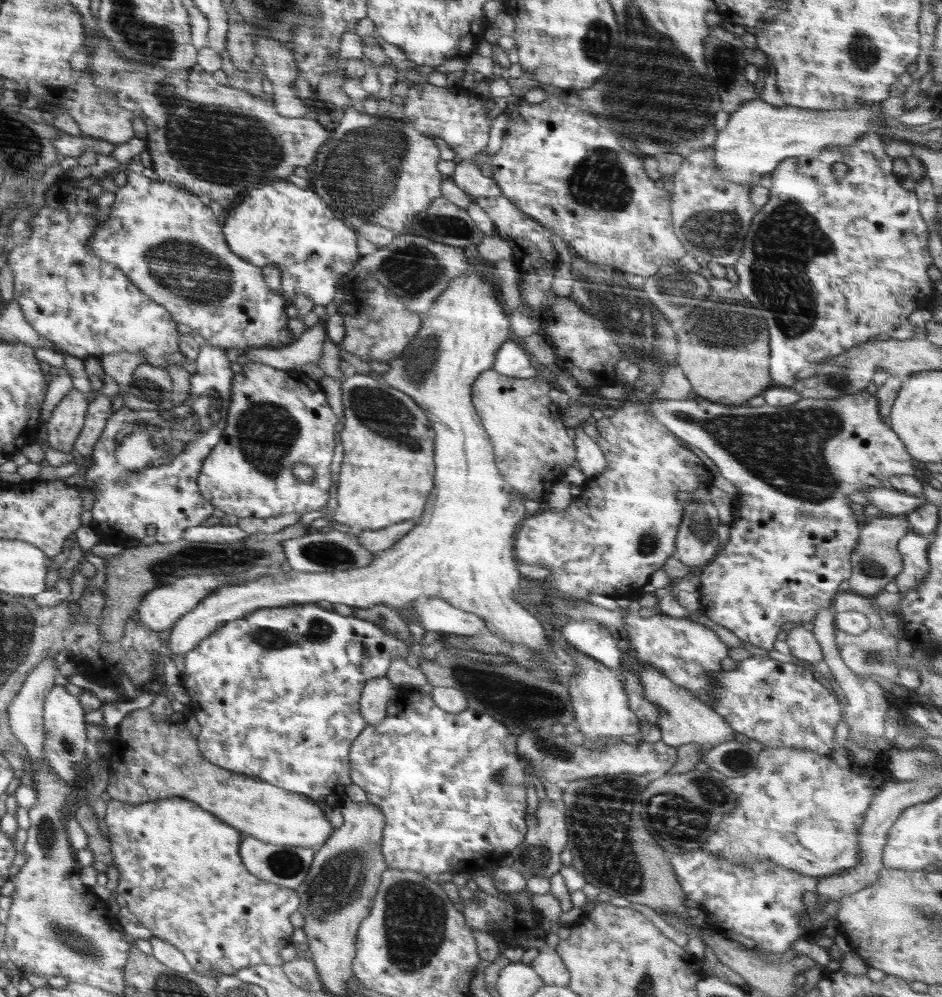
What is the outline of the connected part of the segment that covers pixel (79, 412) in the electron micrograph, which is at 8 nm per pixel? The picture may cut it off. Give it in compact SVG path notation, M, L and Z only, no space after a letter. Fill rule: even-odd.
M74 388L58 402L46 422L48 444L52 449L72 452L84 426L88 404L85 393Z

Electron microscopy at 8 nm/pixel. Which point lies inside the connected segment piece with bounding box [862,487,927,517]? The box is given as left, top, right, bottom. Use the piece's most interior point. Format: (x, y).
(892, 502)

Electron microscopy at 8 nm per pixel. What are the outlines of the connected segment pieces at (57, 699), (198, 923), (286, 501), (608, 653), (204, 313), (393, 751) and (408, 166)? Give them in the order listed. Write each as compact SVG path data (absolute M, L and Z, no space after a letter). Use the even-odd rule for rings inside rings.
M63 682L50 689L49 696L45 700L45 754L50 768L60 775L62 782L76 780L76 772L72 770L74 762L82 762L86 758L86 721L85 708L81 706L81 700L68 693Z
M182 797L148 801L141 805L114 799L109 799L106 803L106 828L108 828L110 842L112 843L116 868L120 872L116 890L127 902L124 912L128 916L137 921L140 926L150 930L153 937L180 950L186 961L190 964L190 967L196 973L208 974L210 969L215 969L218 971L218 974L234 975L238 970L255 965L283 966L285 964L284 960L280 957L280 952L284 948L294 945L292 934L295 929L292 923L290 923L290 915L298 910L300 897L298 897L295 890L282 888L282 886L262 881L246 870L239 855L240 842L244 837L241 831L236 830L229 824L224 824L222 820L212 816L211 812L202 810L200 806L194 804L191 800Z
M248 362L242 372L232 377L231 401L227 423L220 442L214 446L200 469L197 486L204 500L216 509L238 518L277 517L284 513L310 513L321 511L328 504L331 490L331 464L335 460L335 447L340 423L328 406L323 386L313 381L299 368L278 370L266 364ZM294 464L308 464L316 472L311 484L299 482L291 472Z
M594 619L570 620L560 626L560 633L574 648L594 657L596 661L610 669L616 669L620 664L620 649L612 633Z
M129 173L126 184L115 192L109 219L97 228L89 243L93 254L114 263L130 281L162 305L178 323L190 327L202 343L220 347L285 347L294 342L288 331L288 315L284 311L286 298L275 293L264 281L262 268L233 254L221 230L222 222L198 196L178 190L178 186L151 180L140 174Z
M419 688L411 689L402 696L400 710L394 716L388 716L377 726L366 725L361 734L350 745L350 778L366 792L367 801L376 804L384 814L384 832L382 833L382 856L388 869L412 870L429 878L436 877L441 872L473 873L498 865L509 853L524 840L526 826L526 785L527 780L517 752L517 737L510 733L505 724L492 718L489 714L476 712L474 709L464 709L461 713L449 713L438 707L431 695L422 694Z
M350 104L348 107L345 107L345 117L342 118L341 124L330 133L328 140L318 149L314 160L307 167L307 172L310 178L309 184L312 184L312 186L310 186L311 190L313 190L346 225L357 229L358 227L362 227L364 223L378 224L392 230L396 235L401 235L402 233L416 233L416 230L414 230L414 227L416 227L416 215L418 215L420 211L426 212L428 205L430 205L434 199L442 196L440 185L443 178L437 169L439 160L440 150L438 150L436 143L432 141L431 136L418 132L411 127L407 121L396 124L394 124L394 122L380 122L374 117L369 117L365 113L362 113L362 110L357 105Z

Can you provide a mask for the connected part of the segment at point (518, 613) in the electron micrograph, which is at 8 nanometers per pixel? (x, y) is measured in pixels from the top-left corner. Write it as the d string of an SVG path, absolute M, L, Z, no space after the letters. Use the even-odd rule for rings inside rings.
M479 265L470 267L468 271L452 279L448 287L434 299L432 307L422 317L420 330L406 346L406 350L398 358L386 362L390 369L376 375L386 384L406 392L412 400L418 402L418 406L426 408L432 430L436 432L436 440L440 440L436 442L434 450L436 490L430 492L426 508L412 530L389 549L375 552L372 561L363 567L312 573L280 568L241 586L217 588L172 626L168 637L170 655L164 662L174 660L174 656L188 654L190 650L194 650L194 646L198 646L198 642L208 638L222 624L244 618L253 610L326 601L356 608L388 605L408 613L408 602L428 597L442 598L456 608L477 614L496 638L526 646L538 658L550 652L551 641L546 636L544 626L515 598L515 593L522 584L522 576L516 570L514 538L519 524L528 513L516 488L497 470L488 433L472 404L472 385L476 377L492 369L500 345L513 338L509 313L500 302L498 287L489 272Z

